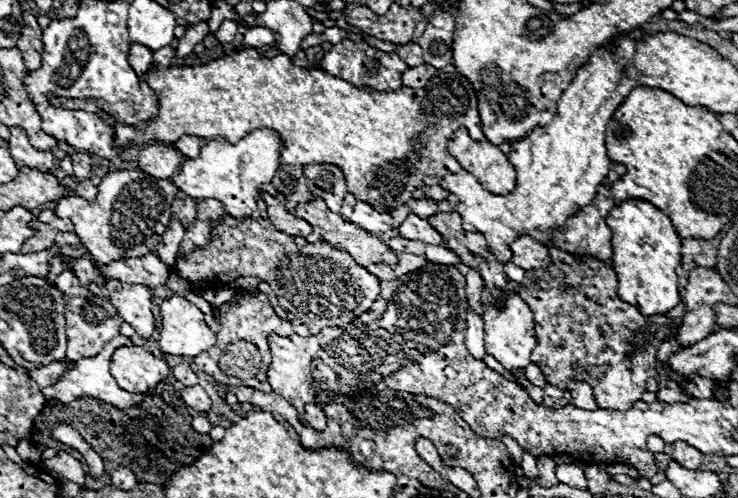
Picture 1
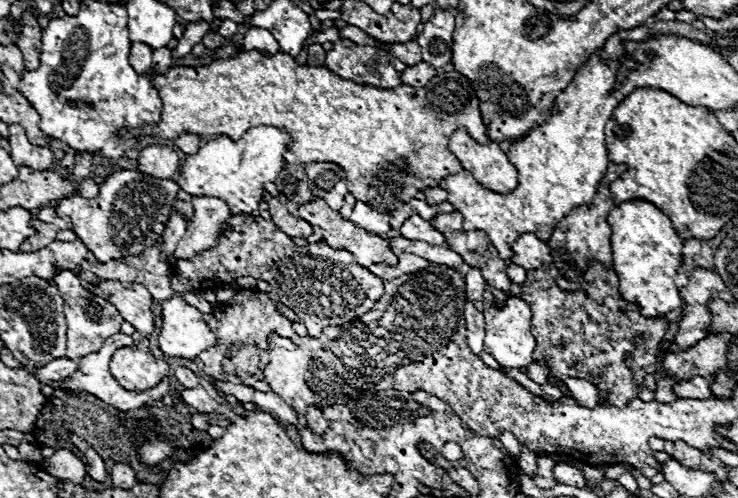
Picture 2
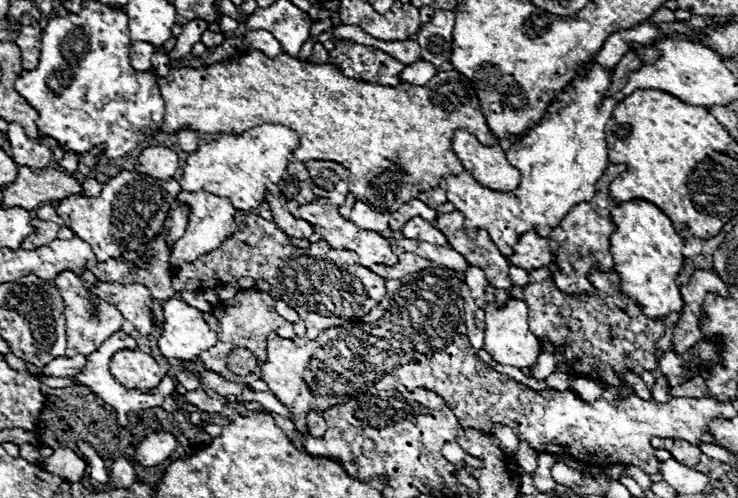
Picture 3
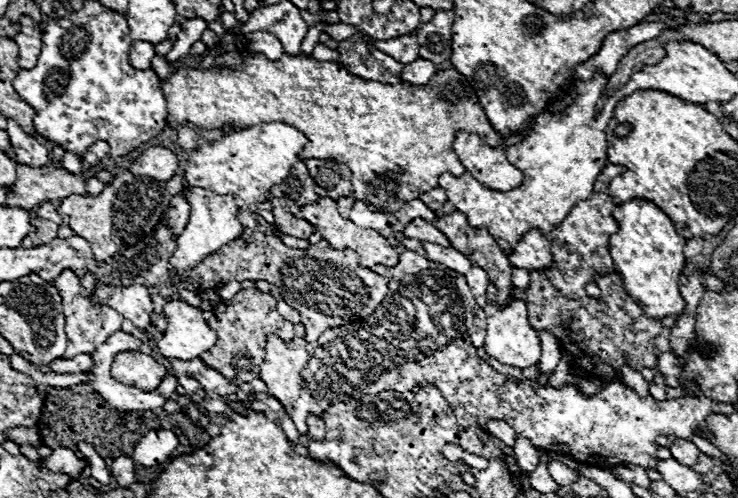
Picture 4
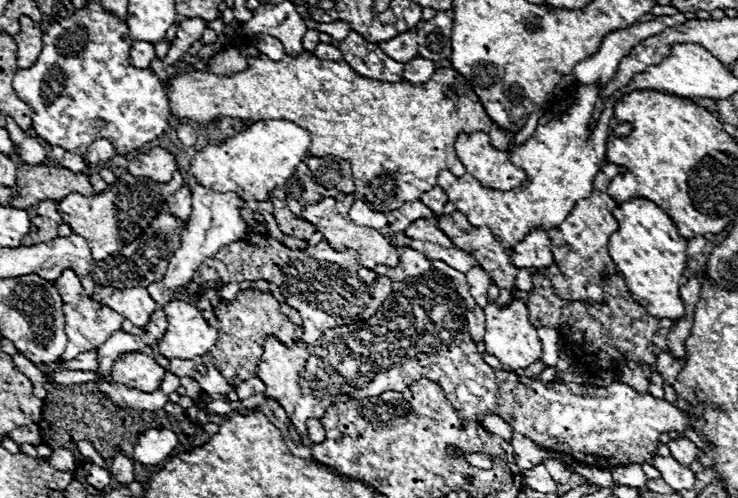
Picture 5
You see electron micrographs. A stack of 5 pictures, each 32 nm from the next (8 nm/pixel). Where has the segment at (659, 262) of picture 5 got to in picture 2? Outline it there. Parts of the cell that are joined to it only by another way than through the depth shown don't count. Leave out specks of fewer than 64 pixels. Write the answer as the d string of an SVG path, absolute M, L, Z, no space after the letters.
M628 200L612 208L608 222L612 226L614 272L620 278L620 294L638 304L646 318L664 316L676 308L682 308L682 298L674 278L682 266L680 250L684 240L676 234L670 218L646 200Z

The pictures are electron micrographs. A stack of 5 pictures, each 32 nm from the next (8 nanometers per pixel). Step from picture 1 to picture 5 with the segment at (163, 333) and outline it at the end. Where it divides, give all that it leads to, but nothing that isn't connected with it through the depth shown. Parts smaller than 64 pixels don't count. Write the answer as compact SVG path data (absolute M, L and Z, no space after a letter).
M170 300L164 306L168 330L158 342L160 354L166 358L192 360L206 354L218 340L218 332L208 326L202 312L188 302Z

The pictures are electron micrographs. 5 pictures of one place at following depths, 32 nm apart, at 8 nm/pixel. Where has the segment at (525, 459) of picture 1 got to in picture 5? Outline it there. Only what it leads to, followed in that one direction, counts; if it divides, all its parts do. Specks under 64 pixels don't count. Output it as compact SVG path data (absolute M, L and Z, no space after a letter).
M512 430L512 446L514 446L516 464L520 464L522 470L534 468L544 456L548 456L546 448L540 448L526 436L520 436L520 432L516 432L516 430Z

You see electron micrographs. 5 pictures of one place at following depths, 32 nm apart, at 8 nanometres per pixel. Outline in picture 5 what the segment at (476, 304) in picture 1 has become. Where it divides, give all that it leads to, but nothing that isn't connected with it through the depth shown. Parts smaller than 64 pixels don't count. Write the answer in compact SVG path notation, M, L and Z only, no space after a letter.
M472 268L470 272L466 272L466 280L470 286L470 294L476 300L476 304L480 304L480 308L484 308L488 304L488 296L486 290L492 284L492 280L488 278L488 274L482 268Z

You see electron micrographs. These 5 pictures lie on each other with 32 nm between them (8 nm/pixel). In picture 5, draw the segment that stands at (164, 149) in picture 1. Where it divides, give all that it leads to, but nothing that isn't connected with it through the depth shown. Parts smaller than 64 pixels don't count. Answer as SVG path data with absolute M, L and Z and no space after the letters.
M152 148L128 160L126 172L132 176L146 176L156 182L170 182L176 170L176 158L164 148Z

